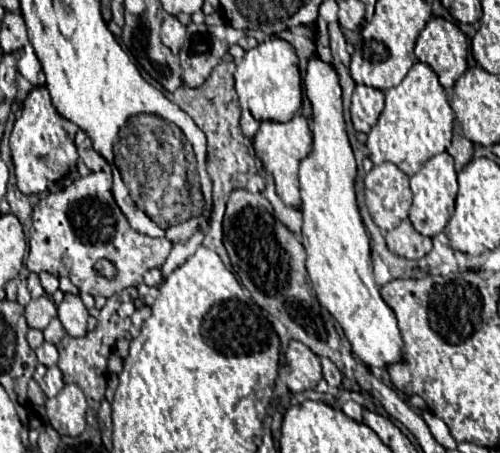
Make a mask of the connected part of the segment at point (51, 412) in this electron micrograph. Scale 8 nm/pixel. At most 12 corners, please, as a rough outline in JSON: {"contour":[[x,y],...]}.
{"contour":[[66,385],[46,401],[50,425],[76,437],[86,427],[86,397]]}

